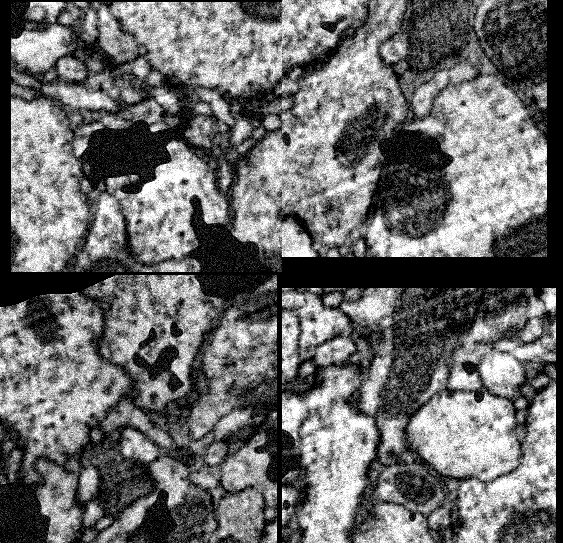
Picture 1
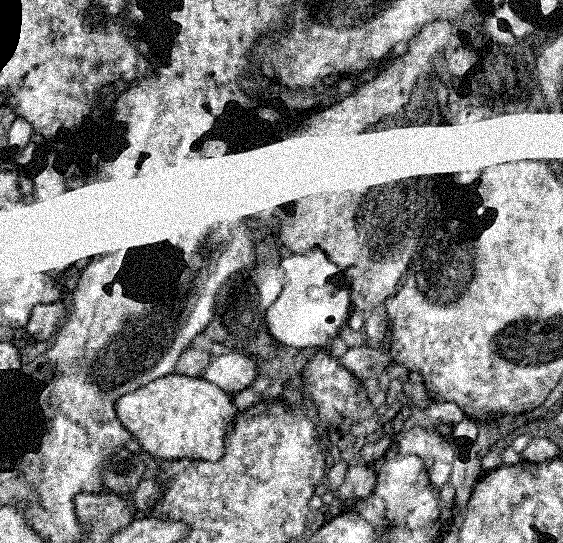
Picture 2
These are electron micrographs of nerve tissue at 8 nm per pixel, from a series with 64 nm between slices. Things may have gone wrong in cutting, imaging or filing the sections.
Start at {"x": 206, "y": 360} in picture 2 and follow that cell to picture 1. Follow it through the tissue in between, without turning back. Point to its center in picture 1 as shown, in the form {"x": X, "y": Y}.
{"x": 460, "y": 377}

